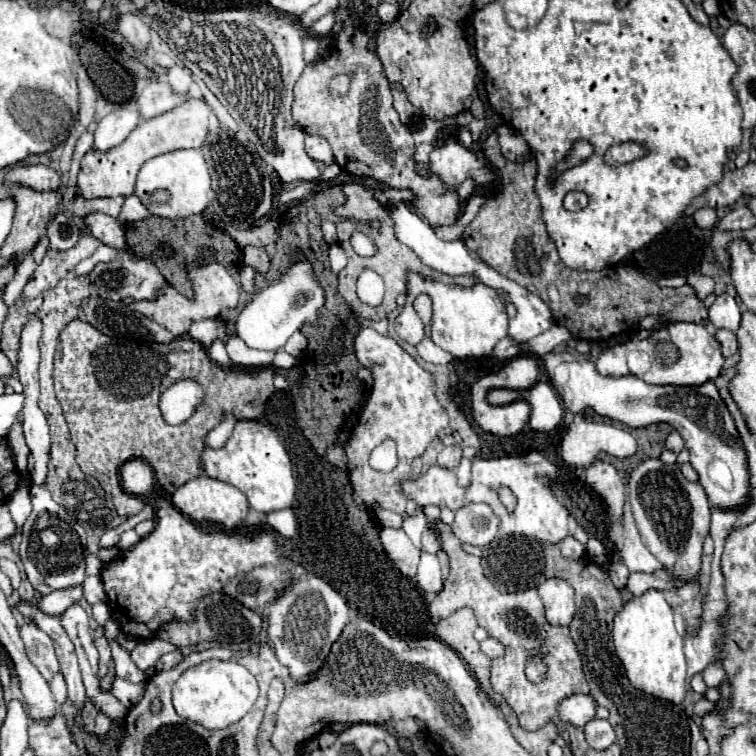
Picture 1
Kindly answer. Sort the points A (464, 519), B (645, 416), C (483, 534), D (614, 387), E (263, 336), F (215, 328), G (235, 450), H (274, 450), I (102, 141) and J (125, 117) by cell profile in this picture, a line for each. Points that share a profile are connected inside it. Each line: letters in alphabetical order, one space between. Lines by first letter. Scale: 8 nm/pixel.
A C
B D
E
F
G H
I J

